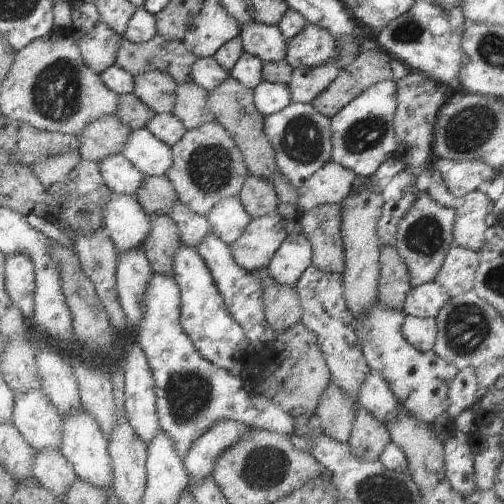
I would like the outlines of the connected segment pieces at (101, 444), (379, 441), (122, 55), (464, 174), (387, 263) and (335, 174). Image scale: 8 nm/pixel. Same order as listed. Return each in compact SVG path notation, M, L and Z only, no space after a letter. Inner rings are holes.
M84 409L70 418L62 420L62 448L61 453L72 465L75 476L88 482L94 488L113 490L114 470L112 470L112 460L108 454L108 441L105 434L102 434L100 426L96 424L96 418Z
M361 406L355 411L352 434L347 443L356 458L364 462L380 462L380 454L391 443L391 436L384 424Z
M156 35L152 40L142 44L134 44L126 37L122 37L116 65L132 76L146 74L150 70L165 70L176 84L190 84L190 70L197 61L182 41L172 40Z
M434 156L430 170L440 172L446 188L455 197L476 191L482 182L490 180L497 172L479 160L453 161Z
M379 246L380 276L378 276L377 300L382 306L390 306L394 310L402 310L406 295L412 290L406 264L394 246Z
M331 160L297 188L298 206L303 211L308 211L316 206L342 205L357 178L355 172Z

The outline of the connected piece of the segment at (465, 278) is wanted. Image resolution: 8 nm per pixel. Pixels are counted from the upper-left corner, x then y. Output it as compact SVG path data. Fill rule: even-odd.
M453 244L435 281L450 297L472 291L480 261L479 252Z

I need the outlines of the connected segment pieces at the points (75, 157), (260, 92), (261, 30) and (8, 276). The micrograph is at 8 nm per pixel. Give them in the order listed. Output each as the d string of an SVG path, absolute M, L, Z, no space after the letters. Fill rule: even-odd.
M70 152L60 156L48 156L44 160L38 160L32 170L36 178L46 187L52 184L60 184L65 176L68 176L75 166L81 161L79 152Z
M262 81L253 89L256 108L263 115L271 115L292 103L292 96L287 85Z
M252 20L239 31L244 51L266 62L280 62L286 58L287 43L277 25Z
M10 254L5 264L5 289L24 318L34 318L35 268L26 254Z

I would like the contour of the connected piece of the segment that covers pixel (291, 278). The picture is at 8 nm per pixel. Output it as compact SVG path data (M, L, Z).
M304 233L286 235L267 268L268 274L280 286L295 288L300 276L312 265L312 257L312 247Z

